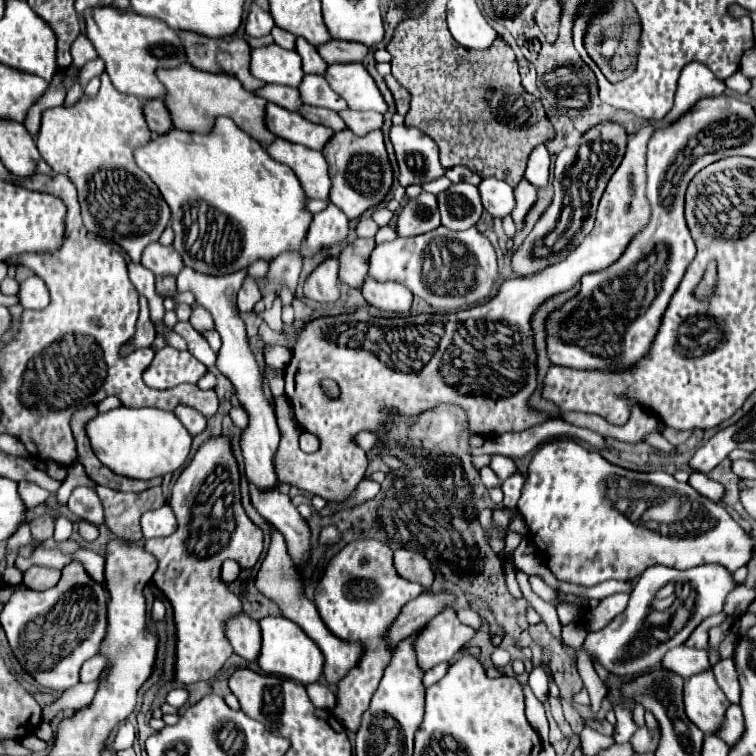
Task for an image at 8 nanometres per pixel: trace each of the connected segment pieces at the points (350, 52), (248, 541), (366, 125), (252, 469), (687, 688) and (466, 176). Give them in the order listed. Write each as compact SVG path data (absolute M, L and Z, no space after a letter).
M330 40L324 46L318 46L320 56L328 62L362 62L368 54L368 48L364 44L356 42L344 42L344 40Z
M218 434L210 436L192 456L192 460L186 464L186 468L180 472L174 488L170 506L176 512L178 518L178 530L172 536L166 538L152 538L144 542L144 548L152 552L158 560L158 570L154 572L156 586L164 592L164 596L174 606L174 620L176 620L176 682L192 684L200 680L210 680L214 674L224 666L224 662L232 656L232 644L226 638L226 622L232 616L238 616L242 612L242 602L236 594L230 594L226 590L226 584L220 578L220 566L226 558L236 560L242 568L250 568L258 562L262 552L262 530L252 524L252 520L246 516L242 508L240 498L240 470L238 462L232 452L232 442L228 436Z
M346 108L340 116L356 136L366 136L372 130L380 130L384 124L384 116L380 112L356 112Z
M184 268L180 276L176 278L178 292L192 292L196 298L196 304L208 310L216 322L216 332L222 336L222 348L218 352L216 366L218 370L228 376L236 388L238 400L242 402L244 410L250 414L250 424L242 434L242 454L246 462L246 478L252 486L268 492L278 488L278 474L276 474L276 452L280 442L280 432L276 418L272 414L272 408L268 406L268 400L262 394L262 374L258 370L258 364L254 360L254 354L248 348L246 342L246 328L236 308L236 294L246 278L246 272L236 272L228 276L204 276L202 272L196 272L194 268Z
M712 668L690 676L684 682L686 716L704 732L714 734L728 708L728 698L718 686Z
M466 166L448 168L448 170L446 170L446 176L448 176L452 182L470 182L470 184L474 184L474 186L478 186L478 184L482 182L482 178L480 178L476 172L472 172L470 168L466 168Z

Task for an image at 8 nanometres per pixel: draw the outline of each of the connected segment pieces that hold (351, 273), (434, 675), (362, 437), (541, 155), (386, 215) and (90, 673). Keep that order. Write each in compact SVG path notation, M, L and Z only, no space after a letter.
M358 238L354 244L346 246L340 254L340 280L346 282L350 288L362 288L368 268L370 268L370 254L376 248L374 238L362 240Z
M442 662L442 664L436 664L432 670L428 670L424 674L424 686L432 686L434 682L438 682L448 672L448 666L450 666L450 662Z
M360 432L360 434L356 436L356 442L360 444L360 448L362 448L362 450L366 450L366 452L368 452L368 450L378 442L378 436L376 436L376 434L372 434L372 432Z
M546 146L534 148L524 176L528 176L528 182L532 186L544 188L544 186L548 186L548 172L550 172L550 152L548 152L548 148Z
M380 204L380 206L372 212L372 220L374 220L378 226L388 226L392 218L394 218L394 214L392 214L384 204Z
M96 654L94 658L86 660L80 670L80 682L96 682L100 678L104 666L106 666L106 658L102 654Z

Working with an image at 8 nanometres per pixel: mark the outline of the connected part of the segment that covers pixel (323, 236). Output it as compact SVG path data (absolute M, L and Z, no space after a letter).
M330 204L326 210L318 212L312 220L312 230L308 230L308 240L304 242L304 252L320 252L324 248L342 244L350 232L350 220Z

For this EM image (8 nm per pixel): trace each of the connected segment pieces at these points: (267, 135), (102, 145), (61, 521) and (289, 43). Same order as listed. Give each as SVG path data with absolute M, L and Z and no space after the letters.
M182 64L180 68L174 68L174 70L172 68L158 70L158 78L168 90L164 102L168 104L168 110L172 114L174 128L184 130L184 132L208 134L218 116L228 116L236 122L238 128L242 128L246 134L250 134L262 146L268 146L276 140L276 136L272 132L268 132L268 126L264 122L266 100L256 96L254 92L246 90L240 84L240 80L236 80L234 76L200 72L200 70L192 68L192 64Z
M106 72L102 74L100 92L94 98L82 98L72 108L56 106L44 110L42 124L36 136L36 146L42 158L52 166L54 172L66 174L72 180L72 184L78 188L78 200L82 206L82 220L86 230L124 248L134 264L140 264L142 250L148 244L158 242L160 234L170 222L170 208L164 202L160 190L150 180L150 176L144 174L134 162L134 150L148 144L150 140L152 140L152 132L144 118L144 102L136 96L118 92L112 86L110 76Z
M64 516L56 518L56 528L54 528L54 538L56 540L68 540L72 536L72 522Z
M274 26L272 28L272 36L274 36L274 42L278 46L282 46L282 48L286 48L286 50L294 50L296 48L296 36L294 34L290 34L290 32Z

